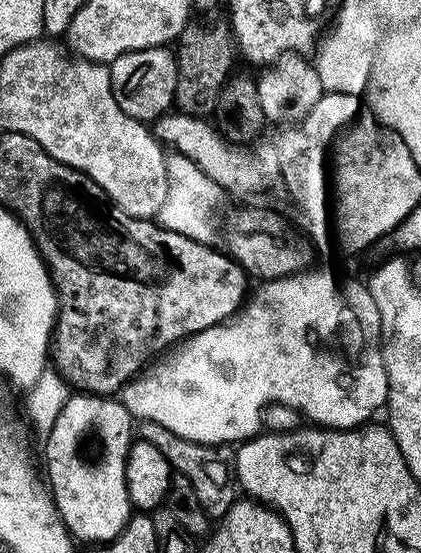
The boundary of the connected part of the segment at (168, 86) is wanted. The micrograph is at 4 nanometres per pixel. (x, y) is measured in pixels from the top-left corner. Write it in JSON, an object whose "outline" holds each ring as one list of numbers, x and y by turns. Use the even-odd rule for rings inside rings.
{"outline":[[161,46,125,53,110,62,109,66,116,102,127,115,138,121,151,123,172,108,177,78,177,58,170,48]]}

